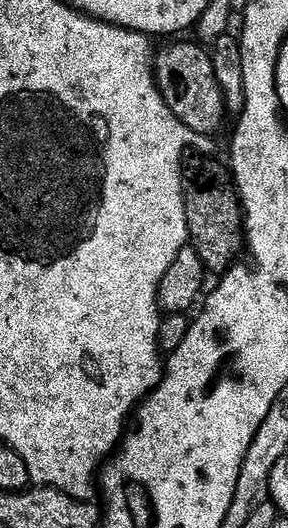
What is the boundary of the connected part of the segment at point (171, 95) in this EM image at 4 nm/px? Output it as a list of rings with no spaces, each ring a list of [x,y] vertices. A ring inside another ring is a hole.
[[[173,41],[170,47],[165,47],[156,52],[155,55],[155,78],[157,80],[157,88],[161,90],[161,96],[165,98],[165,104],[171,109],[171,113],[175,113],[175,117],[179,117],[179,121],[183,121],[183,125],[187,125],[187,129],[191,129],[194,136],[213,135],[217,131],[217,103],[219,107],[219,92],[217,90],[217,78],[215,77],[215,67],[213,65],[212,54],[208,50],[205,51],[197,43],[177,43],[181,41]]]

